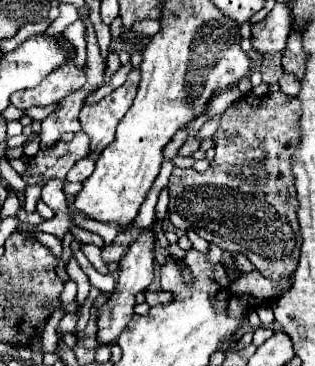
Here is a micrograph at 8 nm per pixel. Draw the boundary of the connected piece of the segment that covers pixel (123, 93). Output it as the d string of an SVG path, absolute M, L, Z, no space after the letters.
M135 68L129 72L127 82L121 88L103 96L95 104L85 104L81 108L79 120L81 120L83 132L91 140L89 144L91 152L101 152L115 140L117 124L125 116L125 112L131 108L139 82L141 82L141 72L139 68Z

